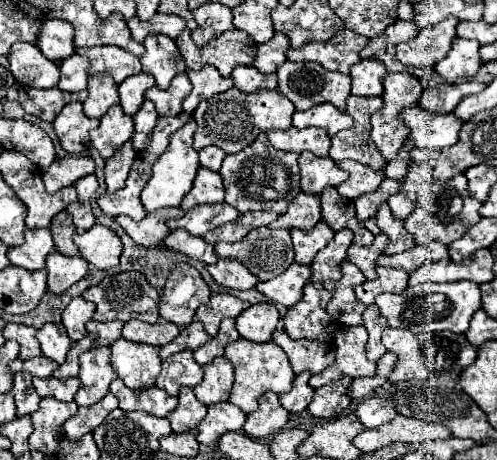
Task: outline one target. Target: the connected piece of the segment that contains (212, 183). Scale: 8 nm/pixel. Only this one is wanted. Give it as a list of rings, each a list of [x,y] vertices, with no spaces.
[[[198,168],[196,180],[192,190],[186,194],[182,200],[180,208],[186,212],[198,204],[214,204],[214,202],[224,202],[224,184],[222,176],[214,170],[208,168]]]

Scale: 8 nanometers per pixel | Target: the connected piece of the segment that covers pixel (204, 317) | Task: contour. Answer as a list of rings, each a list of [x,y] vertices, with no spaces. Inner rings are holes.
[[[216,292],[210,296],[210,302],[196,310],[196,320],[200,320],[210,336],[218,332],[218,326],[224,318],[236,318],[244,310],[244,302],[232,294]]]

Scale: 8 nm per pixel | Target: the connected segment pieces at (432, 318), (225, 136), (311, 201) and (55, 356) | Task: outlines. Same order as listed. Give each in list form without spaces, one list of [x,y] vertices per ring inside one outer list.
[[[470,280],[450,282],[450,284],[418,284],[408,286],[402,294],[380,294],[376,304],[390,326],[406,328],[412,332],[436,332],[436,330],[452,330],[466,332],[468,324],[476,310],[480,310],[480,288]]]
[[[234,86],[222,94],[216,94],[214,98],[202,100],[198,108],[192,112],[192,118],[198,124],[198,130],[194,134],[194,148],[202,150],[210,144],[216,144],[226,154],[234,154],[238,150],[244,150],[250,142],[254,142],[254,138],[260,132],[272,128],[288,130],[292,126],[292,114],[294,114],[292,102],[276,90],[258,90],[246,94]]]
[[[300,192],[288,206],[288,212],[282,214],[278,220],[274,220],[270,226],[272,228],[300,228],[300,230],[308,230],[310,226],[314,226],[322,214],[320,214],[320,202],[318,202],[320,194],[306,194]]]
[[[44,324],[38,332],[36,338],[42,346],[42,354],[58,364],[66,360],[66,354],[72,346],[72,340],[66,338],[66,330],[62,330],[62,324]]]

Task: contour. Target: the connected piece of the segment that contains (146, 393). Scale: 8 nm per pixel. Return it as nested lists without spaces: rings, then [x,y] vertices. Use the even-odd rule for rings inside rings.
[[[116,378],[110,386],[110,392],[118,398],[120,408],[122,410],[142,410],[154,416],[164,418],[168,412],[172,412],[178,404],[176,396],[166,394],[166,390],[152,386],[152,388],[144,388],[144,390],[130,390],[128,386],[124,386],[124,382],[120,378]]]

